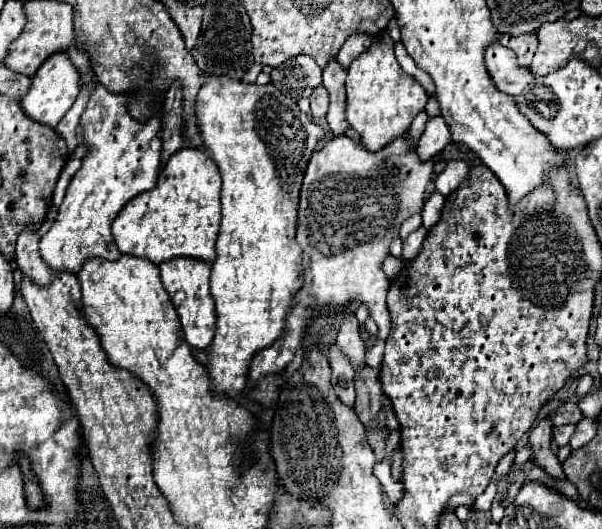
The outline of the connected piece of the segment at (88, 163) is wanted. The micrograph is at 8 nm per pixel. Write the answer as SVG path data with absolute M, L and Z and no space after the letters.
M98 85L90 97L88 109L82 113L80 125L88 153L66 189L52 227L40 241L42 257L48 259L52 271L76 273L80 263L90 257L104 257L110 261L118 259L120 251L112 239L110 223L134 195L154 189L158 183L162 105L158 105L154 115L142 123L130 115L132 99L132 93L112 93Z

